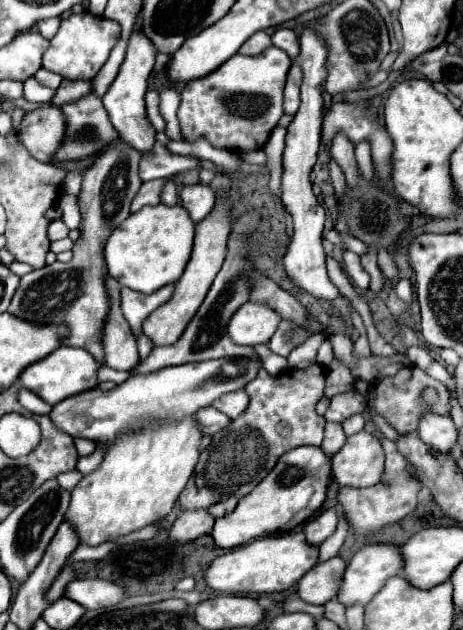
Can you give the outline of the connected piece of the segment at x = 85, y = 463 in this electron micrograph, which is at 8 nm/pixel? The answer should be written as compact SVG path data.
M98 446L90 456L80 456L80 458L78 458L76 470L78 470L80 474L90 474L92 470L98 468L98 464L102 462L102 458L104 458L104 448Z

